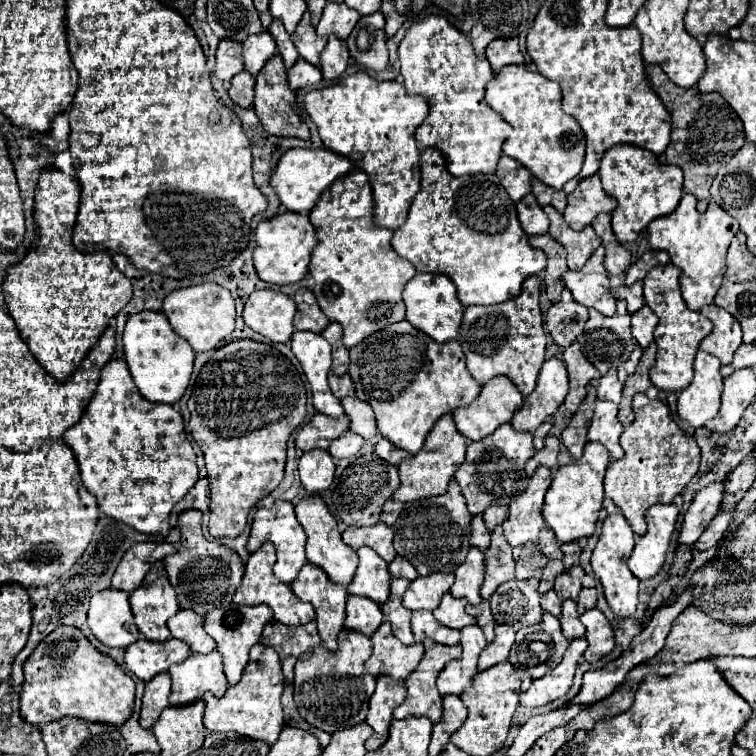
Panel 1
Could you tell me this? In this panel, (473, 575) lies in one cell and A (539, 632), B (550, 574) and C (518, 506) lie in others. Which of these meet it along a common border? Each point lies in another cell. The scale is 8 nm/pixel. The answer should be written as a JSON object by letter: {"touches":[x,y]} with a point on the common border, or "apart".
{"A":"apart","B":"apart","C":"apart"}

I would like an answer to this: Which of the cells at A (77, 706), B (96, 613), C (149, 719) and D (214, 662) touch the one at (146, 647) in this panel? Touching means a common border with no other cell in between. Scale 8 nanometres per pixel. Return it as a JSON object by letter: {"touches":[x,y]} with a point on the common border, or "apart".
{"A":{"touches":[128,672]},"B":{"touches":[132,642]},"C":{"touches":[155,675]},"D":{"touches":[178,662]}}

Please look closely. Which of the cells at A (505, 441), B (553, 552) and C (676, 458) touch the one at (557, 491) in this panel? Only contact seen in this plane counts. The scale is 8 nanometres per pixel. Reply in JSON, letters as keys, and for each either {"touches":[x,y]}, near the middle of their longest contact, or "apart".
{"A":"apart","B":{"touches":[554,534]},"C":{"touches":[603,478]}}

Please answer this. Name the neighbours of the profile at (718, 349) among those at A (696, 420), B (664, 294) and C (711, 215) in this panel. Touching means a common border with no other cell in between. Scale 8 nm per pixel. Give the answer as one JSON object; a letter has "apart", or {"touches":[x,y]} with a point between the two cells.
{"A":{"touches":[712,355]},"B":{"touches":[710,330]},"C":{"touches":[705,305]}}

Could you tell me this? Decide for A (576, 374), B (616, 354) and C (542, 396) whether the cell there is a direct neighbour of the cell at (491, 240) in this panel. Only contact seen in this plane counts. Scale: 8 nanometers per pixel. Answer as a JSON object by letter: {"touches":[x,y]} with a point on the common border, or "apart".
{"A":"apart","B":"apart","C":"apart"}

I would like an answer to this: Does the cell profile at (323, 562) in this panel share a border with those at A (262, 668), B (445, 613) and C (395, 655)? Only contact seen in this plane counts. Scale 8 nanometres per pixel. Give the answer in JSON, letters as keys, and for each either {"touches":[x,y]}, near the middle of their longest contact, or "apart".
{"A":"apart","B":"apart","C":"apart"}

